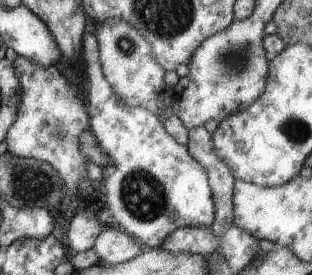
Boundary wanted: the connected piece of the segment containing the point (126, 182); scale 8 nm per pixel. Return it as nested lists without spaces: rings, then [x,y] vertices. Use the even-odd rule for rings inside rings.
[[[89,36],[88,38],[83,39],[82,55],[86,83],[86,88],[84,89],[84,98],[90,117],[90,130],[97,138],[101,149],[104,152],[107,152],[112,159],[112,165],[105,170],[103,180],[98,184],[98,188],[100,188],[103,193],[104,201],[106,201],[106,216],[109,218],[111,223],[118,229],[127,232],[129,235],[131,235],[131,237],[134,237],[143,248],[149,249],[161,247],[167,235],[179,228],[185,226],[210,228],[215,222],[215,219],[217,219],[217,207],[215,205],[213,187],[211,187],[210,178],[206,167],[203,164],[200,164],[198,160],[196,160],[194,156],[190,154],[190,150],[186,144],[177,143],[177,141],[175,141],[175,139],[173,139],[173,137],[171,137],[171,135],[165,131],[164,125],[161,123],[161,121],[159,121],[159,116],[157,114],[151,113],[149,110],[143,108],[129,107],[118,98],[118,95],[115,95],[113,88],[103,75],[102,67],[100,66],[100,57],[98,54],[98,42],[95,38]]]

